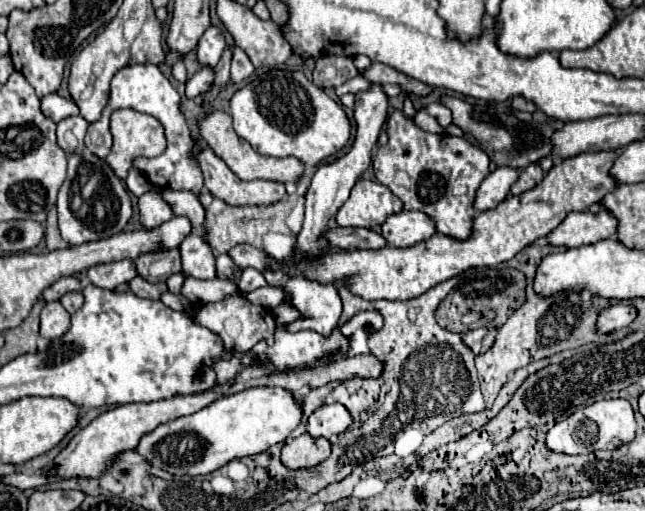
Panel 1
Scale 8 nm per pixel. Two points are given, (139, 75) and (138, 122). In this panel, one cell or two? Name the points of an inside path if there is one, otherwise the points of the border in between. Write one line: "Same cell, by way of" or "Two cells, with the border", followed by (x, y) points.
Two cells, with the border (111, 117), (115, 110), (134, 109), (134, 111), (156, 117), (162, 123), (165, 131)

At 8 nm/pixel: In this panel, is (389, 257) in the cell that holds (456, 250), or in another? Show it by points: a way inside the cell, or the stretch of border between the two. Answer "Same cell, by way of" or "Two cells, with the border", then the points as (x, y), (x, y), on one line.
Same cell, by way of (424, 261), (414, 255)

